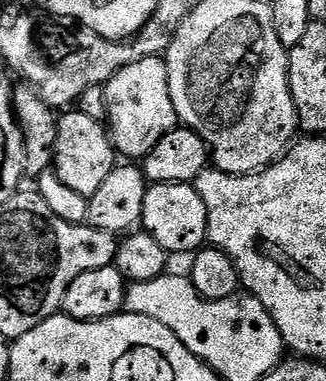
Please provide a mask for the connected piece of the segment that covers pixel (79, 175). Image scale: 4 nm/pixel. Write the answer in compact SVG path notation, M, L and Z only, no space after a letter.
M69 110L58 119L57 141L53 147L52 167L63 183L78 194L91 197L107 179L107 174L118 163L119 153L113 146L108 127L95 118L87 118L80 110Z

